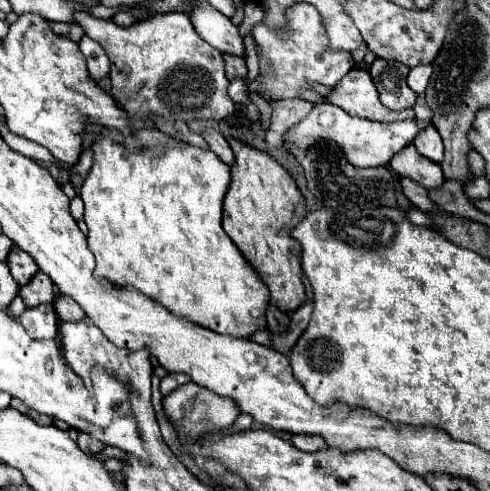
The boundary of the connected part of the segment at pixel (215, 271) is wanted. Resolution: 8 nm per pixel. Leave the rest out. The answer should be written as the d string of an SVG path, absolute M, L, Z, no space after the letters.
M96 138L92 148L94 148L94 166L88 172L86 180L84 180L84 186L80 190L80 198L84 200L84 206L86 206L84 222L88 226L88 246L96 256L94 276L104 278L114 288L132 286L138 292L142 292L144 296L148 296L154 302L158 302L160 306L164 306L166 310L170 310L174 316L182 316L182 318L186 318L186 320L190 320L190 322L194 322L202 328L218 332L218 334L236 336L236 338L250 338L254 332L264 330L266 328L266 308L268 308L270 292L268 292L266 284L262 284L262 280L258 278L254 268L248 266L248 260L240 254L240 250L234 246L234 242L226 236L226 232L222 228L222 202L224 202L224 196L226 196L228 186L230 186L230 166L226 166L212 150L200 150L196 146L188 146L188 148L150 148L148 152L130 154L126 158L124 158L122 144L116 144L108 138Z

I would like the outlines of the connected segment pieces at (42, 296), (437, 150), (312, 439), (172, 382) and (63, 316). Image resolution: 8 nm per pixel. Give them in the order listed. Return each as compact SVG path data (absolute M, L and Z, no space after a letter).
M36 272L26 286L20 286L20 296L26 308L34 308L44 302L54 302L54 282L44 272Z
M432 124L418 132L418 136L414 138L414 146L418 148L418 152L420 152L422 156L426 156L426 158L432 160L432 162L438 162L438 164L440 164L442 158L444 158L442 138L440 138L438 130L436 130Z
M292 436L292 444L302 450L302 452L314 452L314 450L320 450L320 448L326 448L326 442L320 438L320 436Z
M166 374L166 376L160 380L160 392L162 392L162 396L170 394L170 392L176 390L178 386L186 384L188 380L190 380L190 378L188 378L186 374Z
M60 296L58 304L54 304L54 308L62 322L78 322L78 320L82 320L82 316L86 316L84 310L70 296Z

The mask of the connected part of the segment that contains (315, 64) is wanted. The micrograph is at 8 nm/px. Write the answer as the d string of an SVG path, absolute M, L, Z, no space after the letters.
M312 4L290 6L286 10L286 18L288 30L284 38L280 32L270 32L264 24L256 24L252 30L254 40L262 46L262 52L272 66L270 76L262 74L266 92L272 94L276 100L284 100L284 98L300 98L300 92L304 88L310 88L308 80L314 80L324 86L334 86L352 68L352 56L348 52L332 52L326 48L322 18L318 18L318 10Z

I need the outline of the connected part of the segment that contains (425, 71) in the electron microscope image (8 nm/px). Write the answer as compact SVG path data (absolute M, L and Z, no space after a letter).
M424 64L424 66L416 66L408 72L408 86L416 92L416 94L424 94L426 90L426 84L430 80L430 74L432 74L432 66L430 64Z

